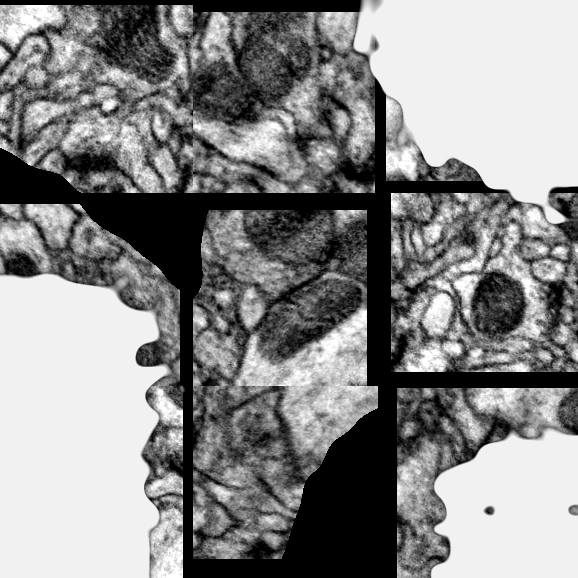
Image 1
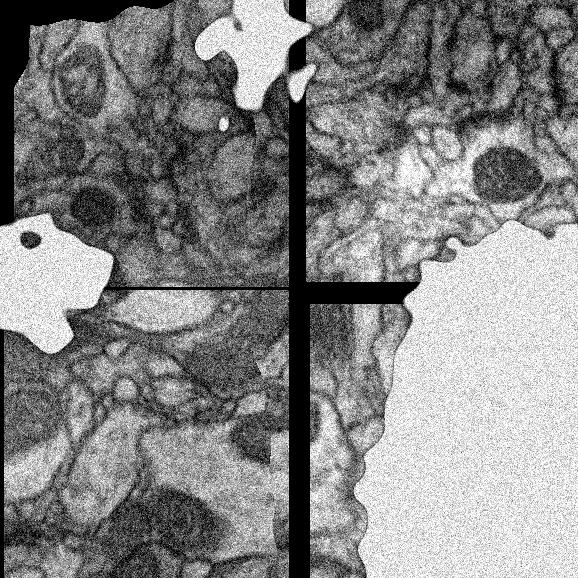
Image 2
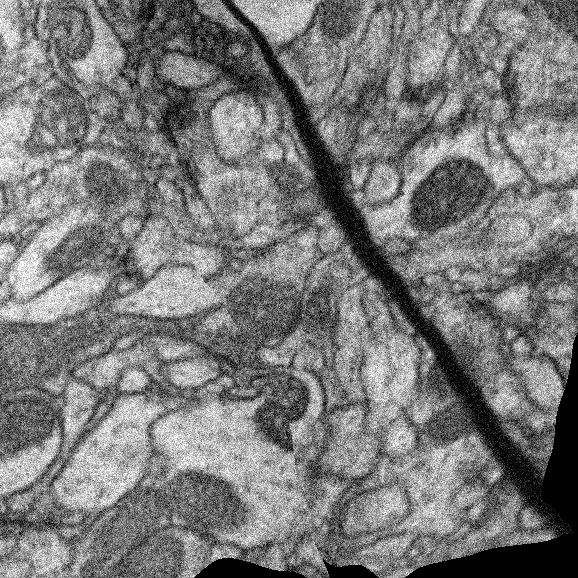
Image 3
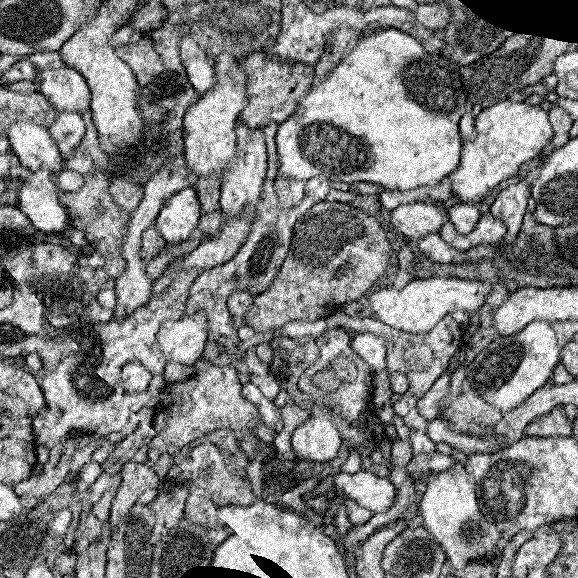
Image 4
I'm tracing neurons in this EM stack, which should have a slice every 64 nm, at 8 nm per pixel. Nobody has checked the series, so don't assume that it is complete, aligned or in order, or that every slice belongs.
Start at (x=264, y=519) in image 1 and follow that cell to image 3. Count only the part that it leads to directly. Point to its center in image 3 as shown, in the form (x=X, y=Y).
(x=412, y=10)

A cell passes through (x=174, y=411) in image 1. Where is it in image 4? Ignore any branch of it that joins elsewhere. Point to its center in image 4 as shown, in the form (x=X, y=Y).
(x=450, y=511)

